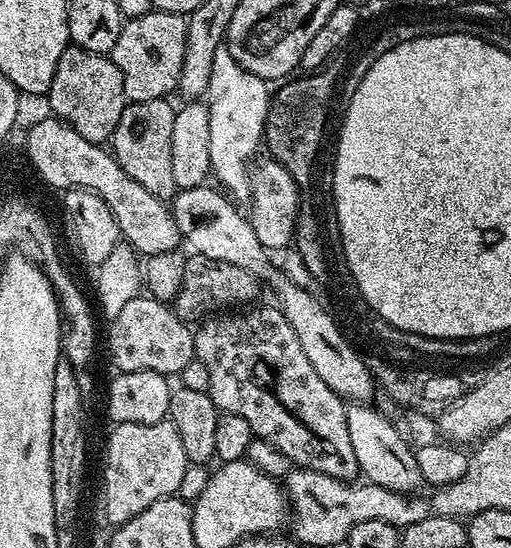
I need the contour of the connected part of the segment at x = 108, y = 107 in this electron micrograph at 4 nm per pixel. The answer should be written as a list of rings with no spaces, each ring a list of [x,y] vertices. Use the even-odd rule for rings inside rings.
[[[71,45],[56,65],[56,77],[52,77],[48,102],[54,110],[51,112],[76,129],[84,141],[102,145],[113,136],[128,100],[124,93],[124,77],[120,69],[116,69],[113,59]]]

